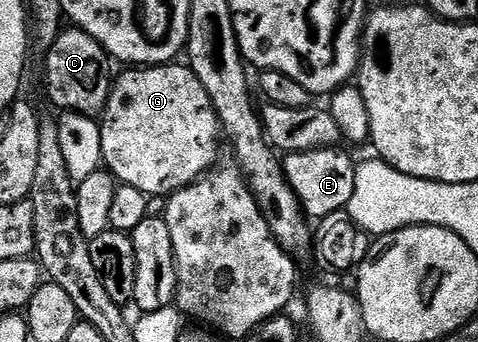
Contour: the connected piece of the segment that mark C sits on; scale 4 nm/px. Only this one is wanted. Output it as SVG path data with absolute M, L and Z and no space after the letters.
M74 27L62 30L55 41L55 45L53 45L47 55L44 56L43 63L45 63L47 95L55 106L61 108L59 110L90 117L100 116L101 112L105 110L106 103L109 100L113 75L109 73L111 63L108 55L93 37L85 31Z

